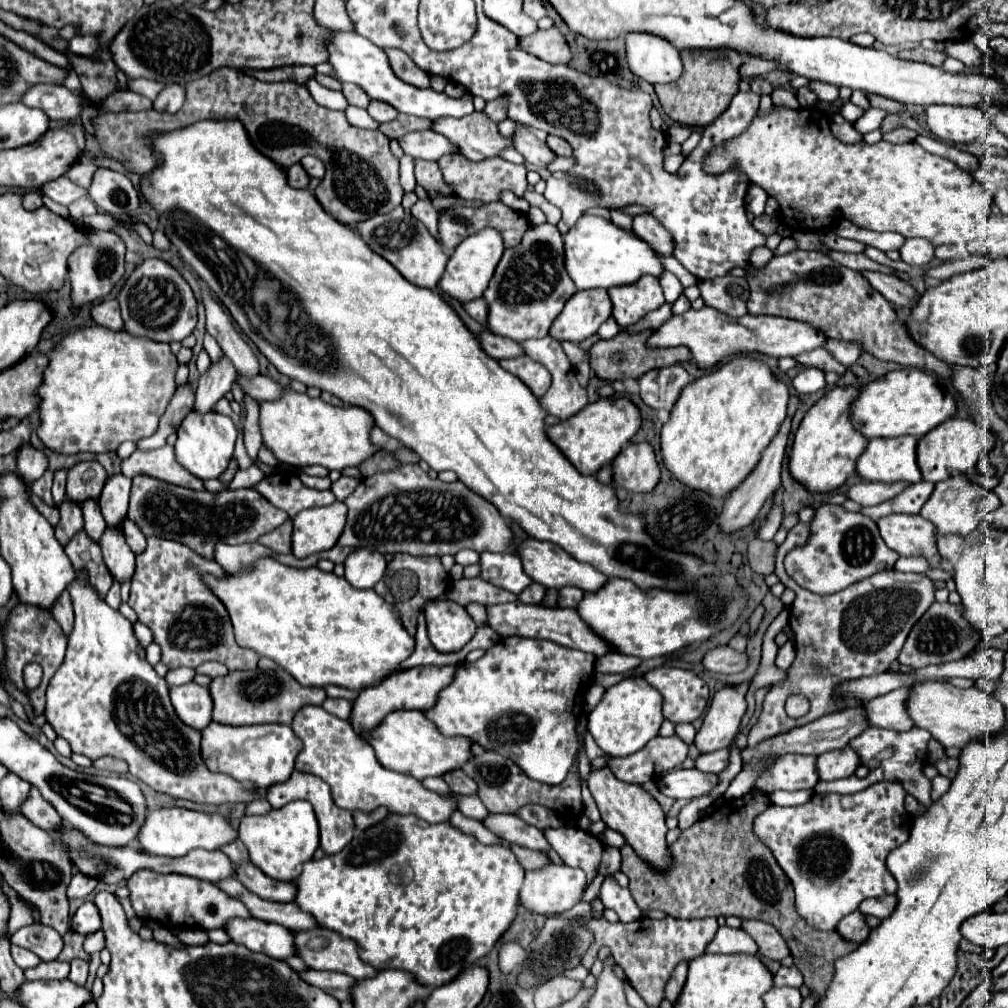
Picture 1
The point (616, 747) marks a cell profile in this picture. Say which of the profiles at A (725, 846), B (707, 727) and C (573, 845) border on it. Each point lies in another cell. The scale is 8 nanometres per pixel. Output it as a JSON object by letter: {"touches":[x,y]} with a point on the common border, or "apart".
{"A":"apart","B":"apart","C":"apart"}

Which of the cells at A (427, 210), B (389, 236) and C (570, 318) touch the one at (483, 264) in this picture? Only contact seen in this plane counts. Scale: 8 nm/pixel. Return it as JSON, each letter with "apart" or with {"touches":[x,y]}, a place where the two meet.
{"A":"apart","B":{"touches":[443,271]},"C":"apart"}

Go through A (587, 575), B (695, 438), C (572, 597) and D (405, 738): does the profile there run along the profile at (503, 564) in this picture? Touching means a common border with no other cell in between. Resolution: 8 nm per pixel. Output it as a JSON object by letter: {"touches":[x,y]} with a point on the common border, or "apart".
{"A":{"touches":[522,567]},"B":"apart","C":"apart","D":"apart"}

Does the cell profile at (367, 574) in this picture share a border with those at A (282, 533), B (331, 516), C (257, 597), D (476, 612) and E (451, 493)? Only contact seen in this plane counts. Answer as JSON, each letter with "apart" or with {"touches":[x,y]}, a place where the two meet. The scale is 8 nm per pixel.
{"A":"apart","B":"apart","C":{"touches":[354,586]},"D":"apart","E":{"touches":[364,547]}}

